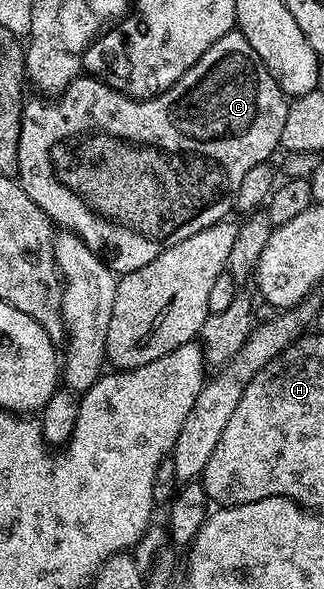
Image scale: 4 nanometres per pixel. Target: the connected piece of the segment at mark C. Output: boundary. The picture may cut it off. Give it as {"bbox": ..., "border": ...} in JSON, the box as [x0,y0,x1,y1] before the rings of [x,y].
{"bbox":[16,30,290,274],"border":[[[238,30],[226,33],[170,90],[160,92],[156,96],[151,96],[149,100],[136,100],[132,96],[127,96],[121,92],[114,91],[110,85],[104,84],[95,76],[81,74],[66,86],[64,91],[55,97],[53,104],[47,104],[47,99],[29,99],[24,105],[24,117],[20,122],[20,133],[18,134],[18,170],[16,176],[22,190],[28,197],[37,204],[42,211],[52,221],[53,225],[61,229],[70,231],[82,242],[86,242],[88,249],[106,265],[111,272],[123,274],[133,272],[146,262],[154,262],[162,250],[170,250],[182,238],[190,238],[190,234],[198,234],[198,230],[206,230],[212,224],[217,224],[219,220],[225,219],[233,211],[236,203],[236,191],[238,186],[242,186],[242,178],[246,178],[249,170],[254,170],[254,166],[271,161],[272,151],[280,148],[282,138],[282,126],[286,123],[286,110],[290,100],[285,96],[284,91],[274,82],[270,70],[254,54],[254,46],[246,42],[246,38]]]}

